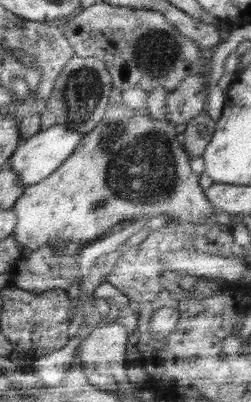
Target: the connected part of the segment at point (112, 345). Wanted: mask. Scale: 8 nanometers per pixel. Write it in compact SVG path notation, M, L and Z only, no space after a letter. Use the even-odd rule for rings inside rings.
M116 321L103 327L96 327L78 345L78 359L84 357L84 361L92 361L92 363L120 363L124 361L124 349L128 337L129 331Z

